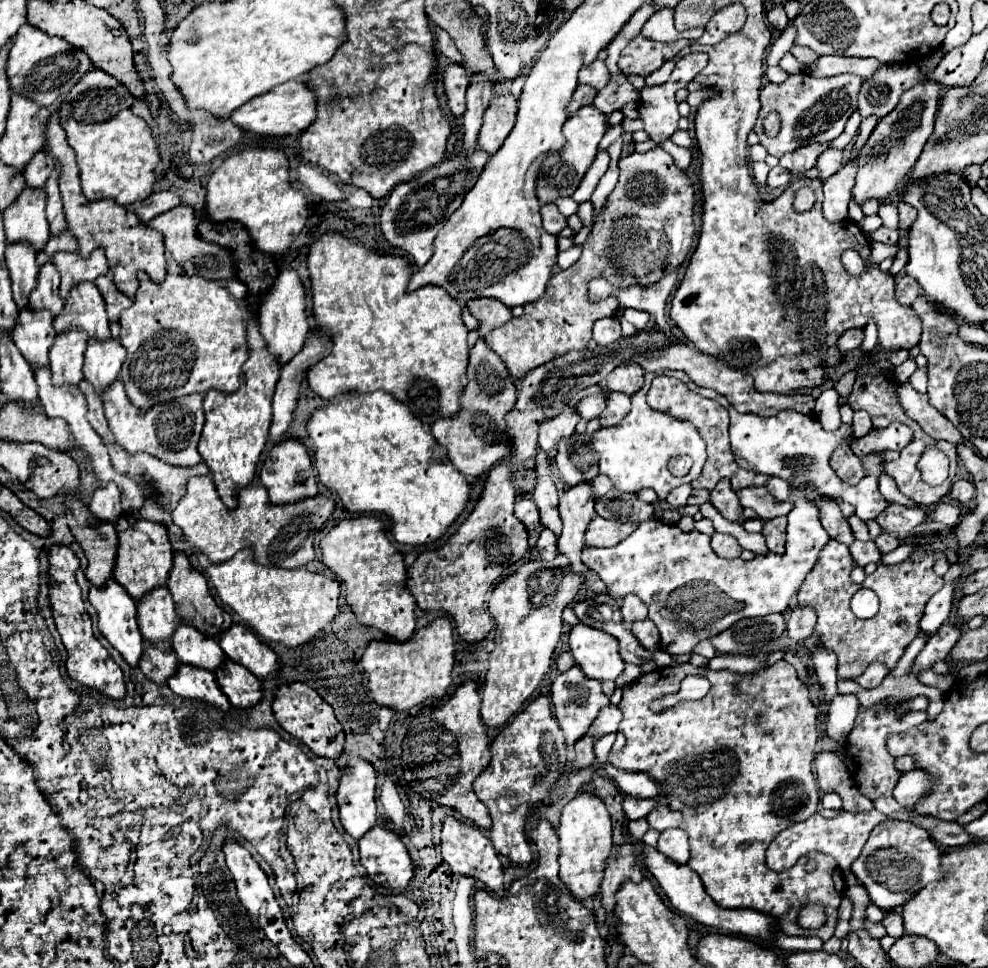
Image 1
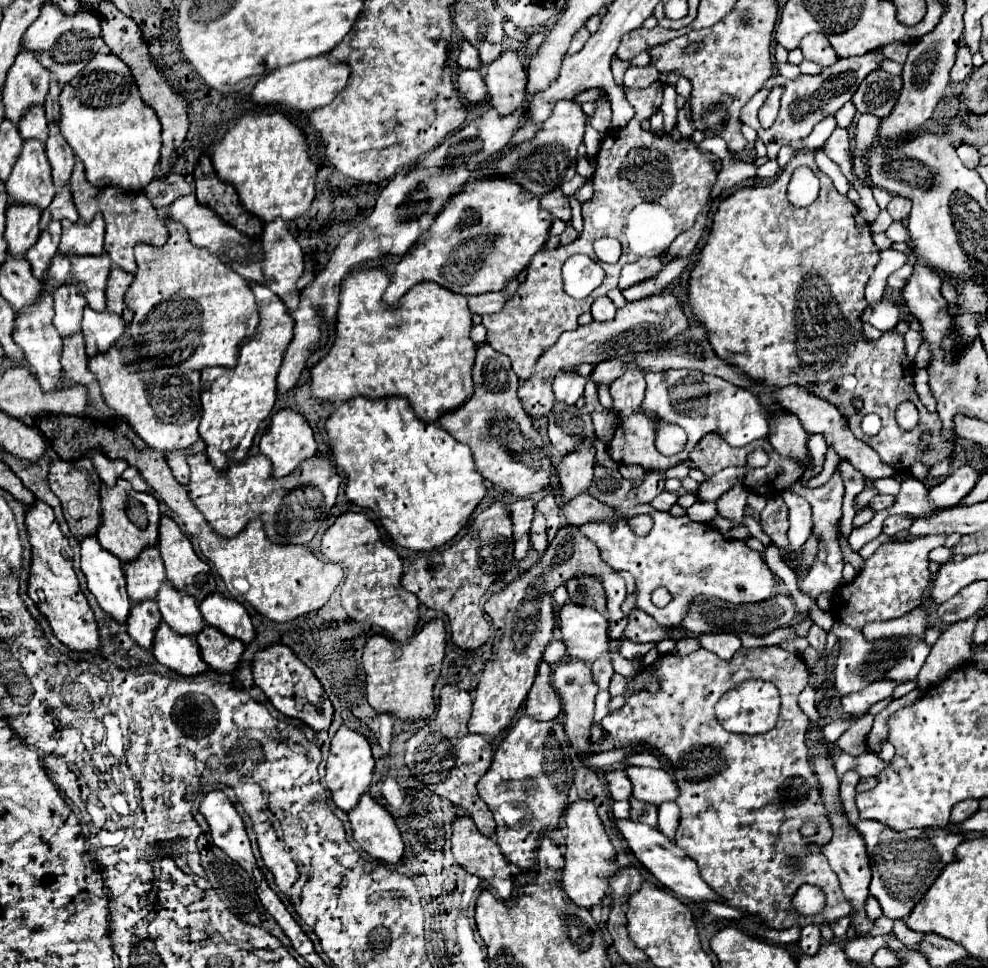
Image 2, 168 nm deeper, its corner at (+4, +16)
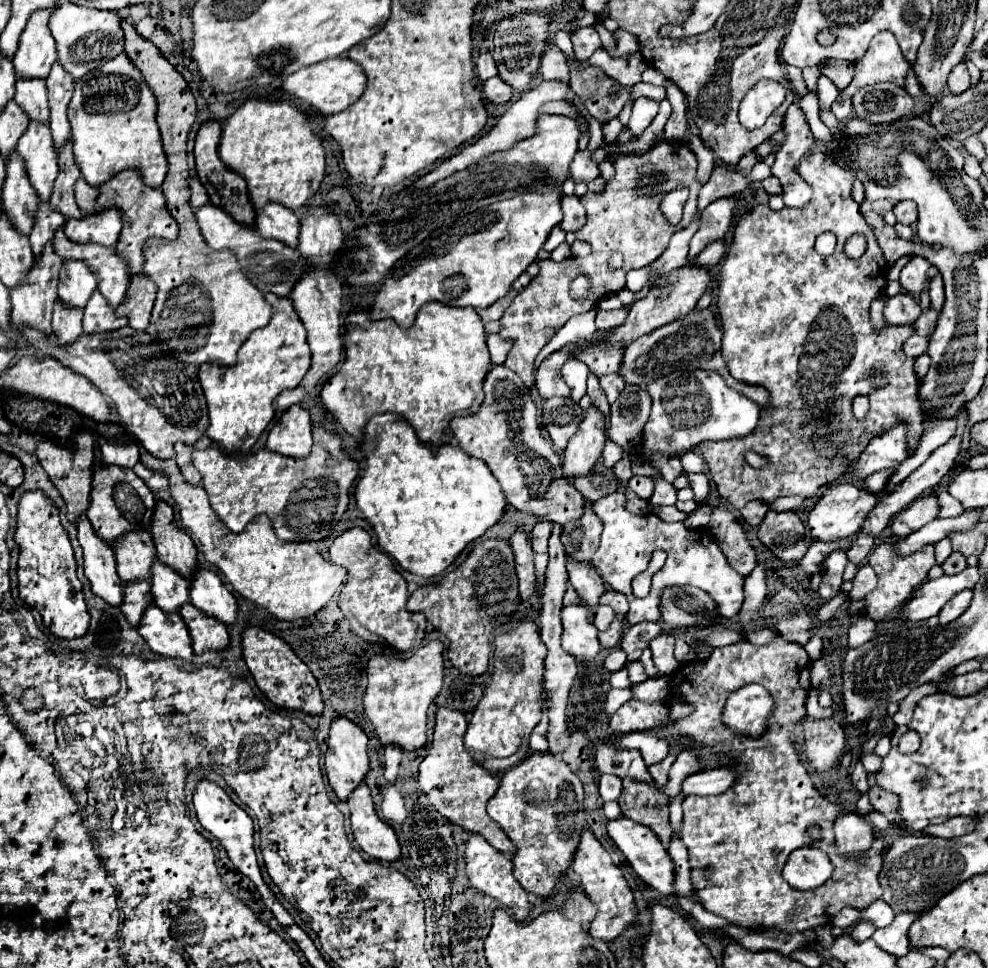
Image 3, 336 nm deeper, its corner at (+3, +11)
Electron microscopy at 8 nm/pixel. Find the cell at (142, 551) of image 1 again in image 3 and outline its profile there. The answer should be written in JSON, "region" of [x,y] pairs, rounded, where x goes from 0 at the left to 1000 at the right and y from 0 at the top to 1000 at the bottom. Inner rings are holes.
{"region":[[[96,478],[92,524],[88,528],[88,536],[92,538],[96,551],[106,561],[114,563],[120,555],[124,555],[131,549],[153,546],[155,528],[157,528],[157,513],[135,487],[122,482],[104,482],[102,478]]]}

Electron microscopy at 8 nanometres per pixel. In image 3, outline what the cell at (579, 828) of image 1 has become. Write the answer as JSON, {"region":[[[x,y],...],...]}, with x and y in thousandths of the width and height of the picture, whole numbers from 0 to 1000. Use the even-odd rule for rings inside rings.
{"region":[[[592,854],[592,858],[588,861],[586,877],[582,879],[582,885],[578,889],[578,898],[586,904],[588,918],[592,920],[592,925],[604,937],[604,945],[596,954],[598,968],[610,970],[610,972],[620,972],[622,968],[629,966],[631,960],[635,960],[643,951],[643,931],[641,931],[641,923],[637,918],[629,898],[618,889],[616,881],[602,867],[602,863],[600,863],[600,858],[596,854]]]}

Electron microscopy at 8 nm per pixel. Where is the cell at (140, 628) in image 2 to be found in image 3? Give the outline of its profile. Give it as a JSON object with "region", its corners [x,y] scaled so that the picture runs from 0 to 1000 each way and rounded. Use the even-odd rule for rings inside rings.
{"region":[[[149,600],[127,606],[122,631],[129,637],[131,646],[137,646],[137,650],[139,650],[145,639],[145,633],[149,631],[151,625],[155,625],[155,621],[153,621],[153,604]]]}

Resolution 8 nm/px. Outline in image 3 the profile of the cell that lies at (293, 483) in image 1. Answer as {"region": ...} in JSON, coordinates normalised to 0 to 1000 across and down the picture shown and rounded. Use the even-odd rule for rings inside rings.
{"region":[[[303,418],[293,420],[284,433],[276,439],[276,443],[270,449],[270,464],[284,468],[288,472],[309,474],[315,468],[315,433],[309,423]]]}

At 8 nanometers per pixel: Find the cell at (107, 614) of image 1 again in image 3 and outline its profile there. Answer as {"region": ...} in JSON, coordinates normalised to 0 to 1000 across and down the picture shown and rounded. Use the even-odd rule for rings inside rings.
{"region":[[[84,532],[78,538],[78,557],[84,565],[86,575],[86,596],[92,602],[92,611],[102,617],[104,621],[110,621],[110,625],[122,627],[124,623],[124,600],[120,600],[120,594],[116,590],[116,571],[112,563],[102,559],[90,536]]]}

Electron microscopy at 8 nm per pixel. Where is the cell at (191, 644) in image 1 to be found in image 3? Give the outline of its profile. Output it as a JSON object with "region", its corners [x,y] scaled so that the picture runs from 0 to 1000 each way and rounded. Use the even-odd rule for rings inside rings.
{"region":[[[161,580],[155,582],[153,613],[157,617],[157,625],[165,629],[165,633],[181,633],[181,629],[193,621],[191,608],[193,608],[193,602],[189,602],[173,586]]]}

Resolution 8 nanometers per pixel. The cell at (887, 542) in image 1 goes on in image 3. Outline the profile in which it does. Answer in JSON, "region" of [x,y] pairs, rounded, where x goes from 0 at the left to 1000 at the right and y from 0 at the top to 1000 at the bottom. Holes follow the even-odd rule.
{"region":[[[938,511],[932,513],[930,518],[926,518],[922,524],[918,524],[916,528],[912,528],[900,542],[904,555],[914,557],[920,551],[924,551],[926,546],[932,546],[934,542],[938,542],[940,538],[944,538],[950,530],[950,520],[946,518],[946,511]]]}

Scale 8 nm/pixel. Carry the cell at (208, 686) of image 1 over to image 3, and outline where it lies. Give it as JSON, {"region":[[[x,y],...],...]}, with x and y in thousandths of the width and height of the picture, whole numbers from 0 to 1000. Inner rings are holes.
{"region":[[[153,625],[145,635],[139,652],[149,662],[155,675],[187,683],[195,681],[195,664],[183,635],[169,635],[161,627]]]}

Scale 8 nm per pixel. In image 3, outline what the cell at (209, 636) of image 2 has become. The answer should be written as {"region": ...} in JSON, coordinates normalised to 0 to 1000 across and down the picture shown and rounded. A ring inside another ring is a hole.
{"region":[[[193,623],[185,625],[181,631],[185,642],[191,648],[191,656],[195,660],[197,677],[205,677],[210,673],[228,673],[232,668],[232,654],[230,648],[216,637],[210,637],[201,629],[197,629]]]}

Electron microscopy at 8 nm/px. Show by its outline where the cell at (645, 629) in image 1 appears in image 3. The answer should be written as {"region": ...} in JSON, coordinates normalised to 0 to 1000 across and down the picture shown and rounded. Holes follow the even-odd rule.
{"region":[[[661,642],[645,644],[645,646],[639,646],[637,652],[629,658],[627,668],[635,675],[635,683],[643,683],[649,679],[651,670],[655,670],[657,664],[663,658],[667,658],[669,654],[671,654],[671,650],[667,644],[661,644]]]}

